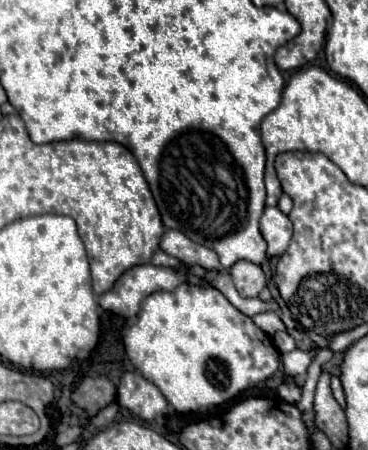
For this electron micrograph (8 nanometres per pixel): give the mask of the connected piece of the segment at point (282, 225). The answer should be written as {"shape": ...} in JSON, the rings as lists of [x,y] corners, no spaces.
{"shape":[[[267,206],[261,216],[261,234],[267,242],[267,256],[281,256],[291,240],[291,220],[279,208]]]}

